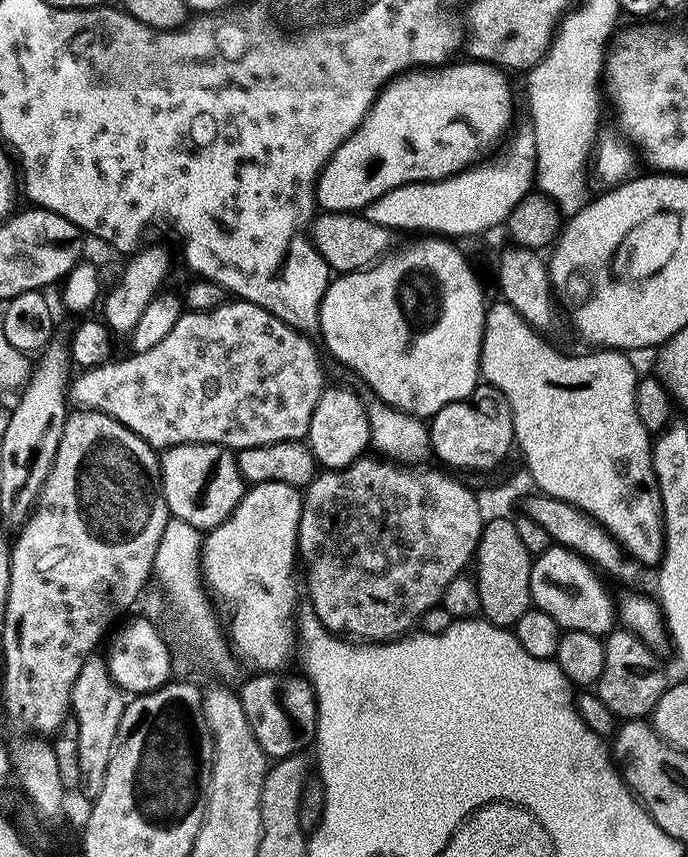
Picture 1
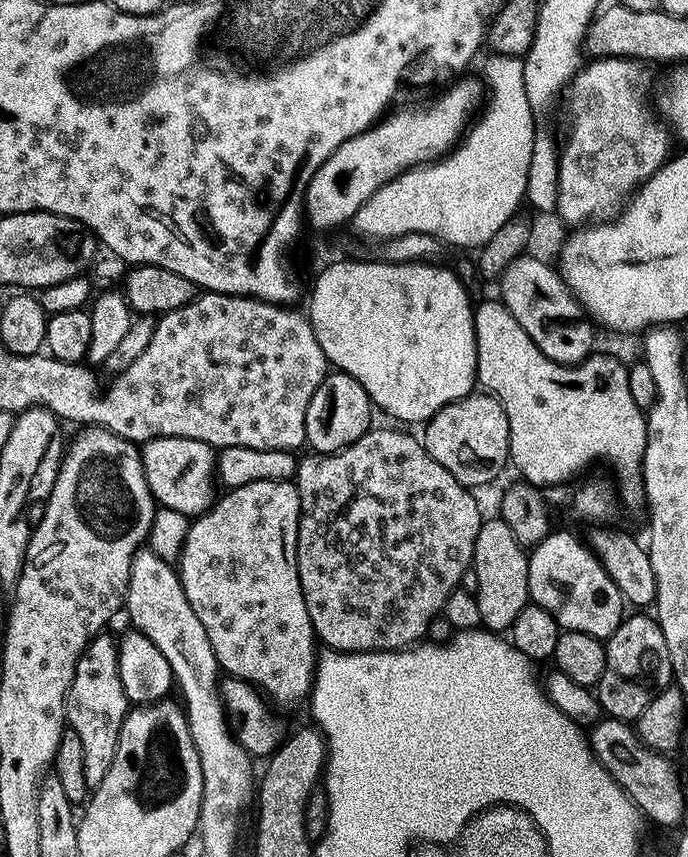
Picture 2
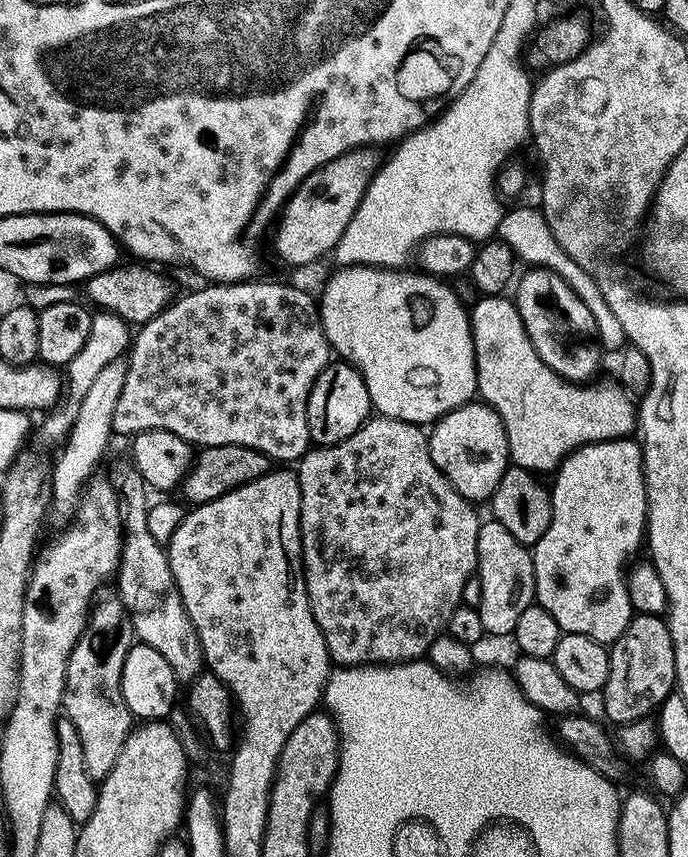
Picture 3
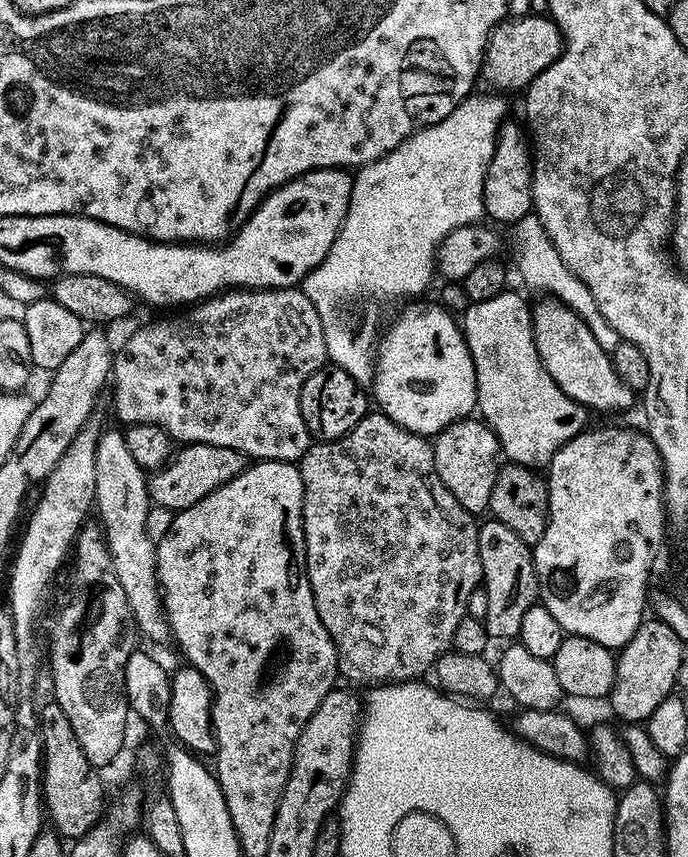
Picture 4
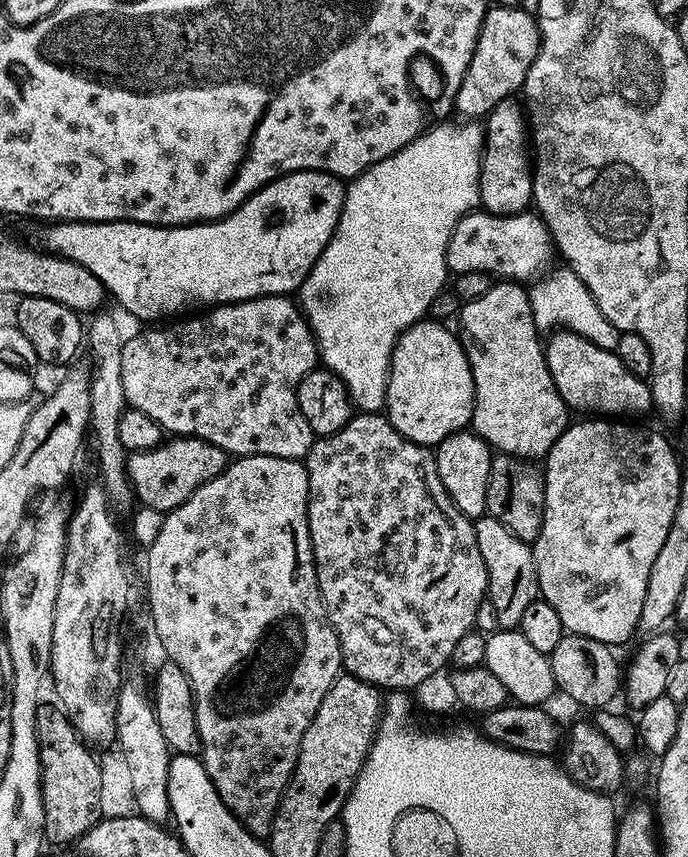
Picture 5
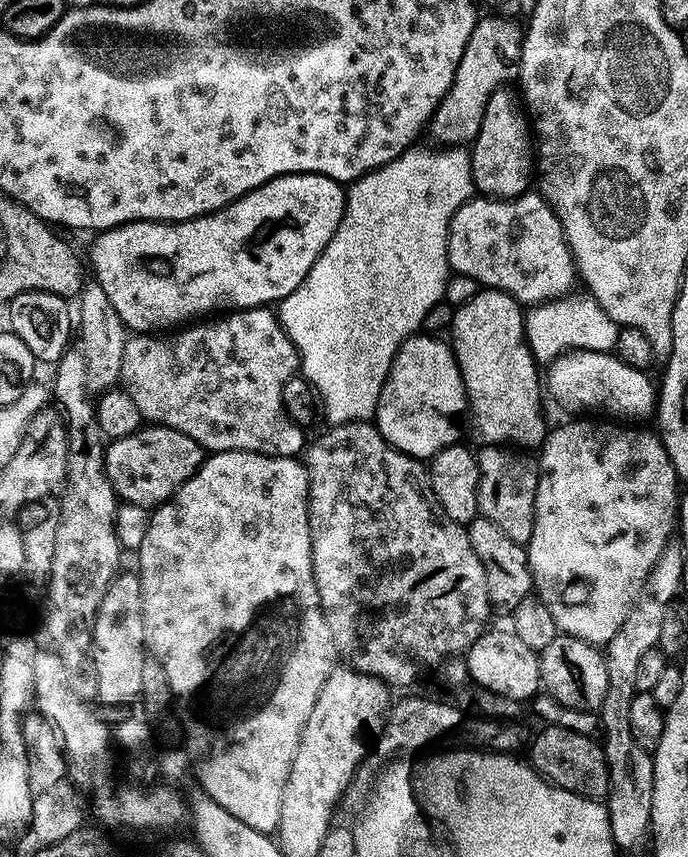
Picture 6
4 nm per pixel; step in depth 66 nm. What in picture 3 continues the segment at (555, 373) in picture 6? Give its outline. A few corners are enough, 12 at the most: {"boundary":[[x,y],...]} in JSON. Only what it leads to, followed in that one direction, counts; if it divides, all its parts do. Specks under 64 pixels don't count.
{"boundary":[[545,268],[517,279],[514,303],[546,366],[593,379],[594,314]]}

